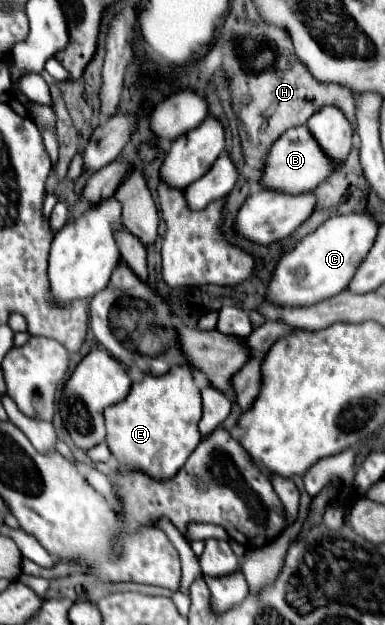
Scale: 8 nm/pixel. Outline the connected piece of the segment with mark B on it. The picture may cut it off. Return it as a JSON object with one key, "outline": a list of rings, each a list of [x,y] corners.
{"outline":[[[296,126],[296,128],[290,128],[288,132],[284,132],[276,140],[276,144],[272,144],[270,152],[264,158],[264,168],[262,168],[262,176],[260,176],[258,184],[260,184],[260,188],[272,188],[276,192],[292,192],[296,196],[296,194],[312,192],[318,184],[324,182],[324,178],[332,170],[336,170],[336,166],[318,148],[318,144],[312,138],[312,134],[308,132],[308,128]]]}

